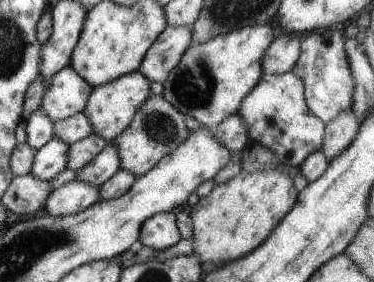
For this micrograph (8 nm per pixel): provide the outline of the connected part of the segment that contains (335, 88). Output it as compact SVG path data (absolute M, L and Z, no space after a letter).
M320 28L311 31L301 39L301 52L291 71L304 84L304 100L308 110L322 122L328 123L340 114L340 110L350 110L354 102L354 78L348 66L348 56L344 52L344 35L338 30Z

